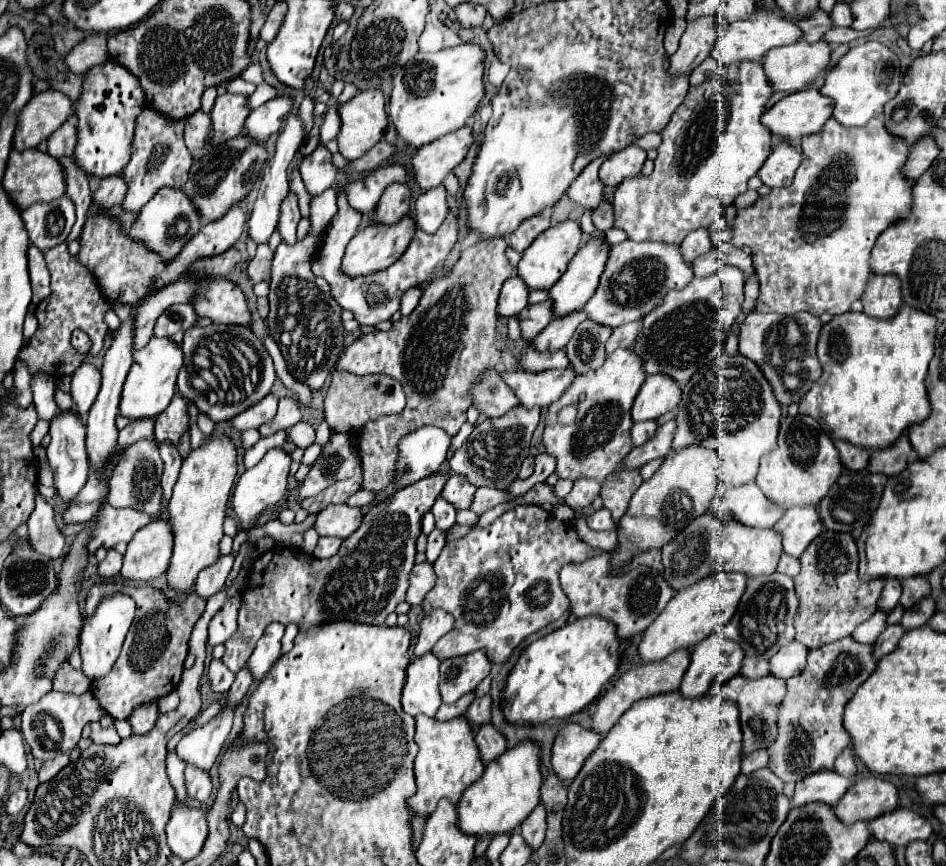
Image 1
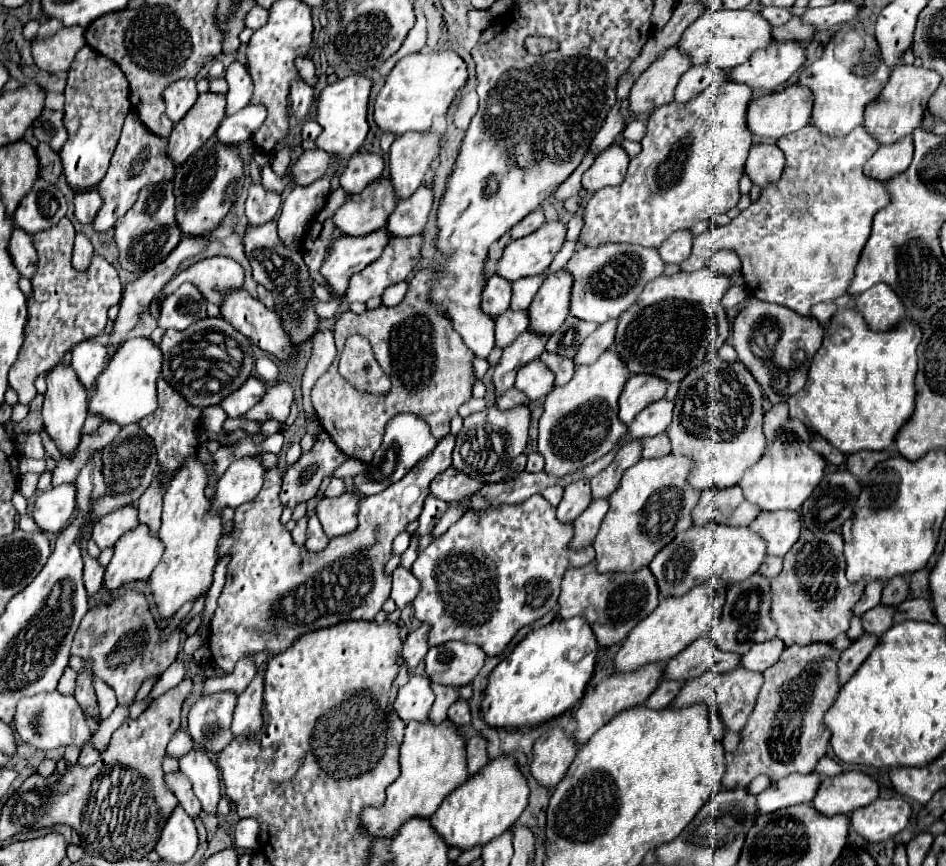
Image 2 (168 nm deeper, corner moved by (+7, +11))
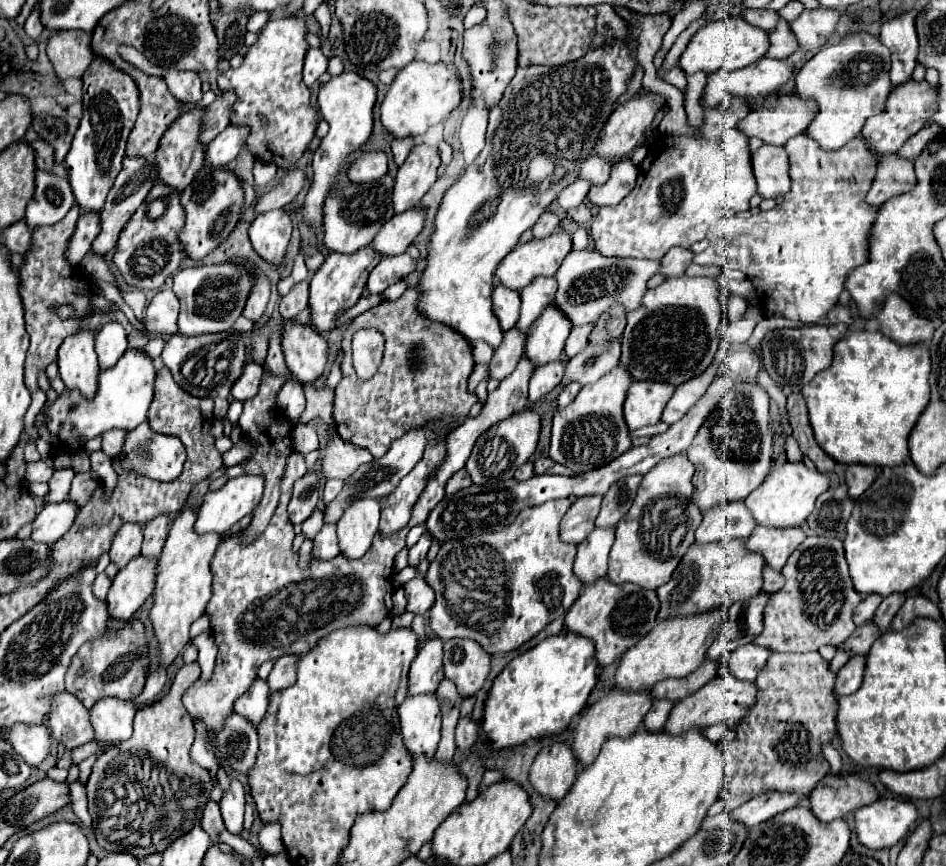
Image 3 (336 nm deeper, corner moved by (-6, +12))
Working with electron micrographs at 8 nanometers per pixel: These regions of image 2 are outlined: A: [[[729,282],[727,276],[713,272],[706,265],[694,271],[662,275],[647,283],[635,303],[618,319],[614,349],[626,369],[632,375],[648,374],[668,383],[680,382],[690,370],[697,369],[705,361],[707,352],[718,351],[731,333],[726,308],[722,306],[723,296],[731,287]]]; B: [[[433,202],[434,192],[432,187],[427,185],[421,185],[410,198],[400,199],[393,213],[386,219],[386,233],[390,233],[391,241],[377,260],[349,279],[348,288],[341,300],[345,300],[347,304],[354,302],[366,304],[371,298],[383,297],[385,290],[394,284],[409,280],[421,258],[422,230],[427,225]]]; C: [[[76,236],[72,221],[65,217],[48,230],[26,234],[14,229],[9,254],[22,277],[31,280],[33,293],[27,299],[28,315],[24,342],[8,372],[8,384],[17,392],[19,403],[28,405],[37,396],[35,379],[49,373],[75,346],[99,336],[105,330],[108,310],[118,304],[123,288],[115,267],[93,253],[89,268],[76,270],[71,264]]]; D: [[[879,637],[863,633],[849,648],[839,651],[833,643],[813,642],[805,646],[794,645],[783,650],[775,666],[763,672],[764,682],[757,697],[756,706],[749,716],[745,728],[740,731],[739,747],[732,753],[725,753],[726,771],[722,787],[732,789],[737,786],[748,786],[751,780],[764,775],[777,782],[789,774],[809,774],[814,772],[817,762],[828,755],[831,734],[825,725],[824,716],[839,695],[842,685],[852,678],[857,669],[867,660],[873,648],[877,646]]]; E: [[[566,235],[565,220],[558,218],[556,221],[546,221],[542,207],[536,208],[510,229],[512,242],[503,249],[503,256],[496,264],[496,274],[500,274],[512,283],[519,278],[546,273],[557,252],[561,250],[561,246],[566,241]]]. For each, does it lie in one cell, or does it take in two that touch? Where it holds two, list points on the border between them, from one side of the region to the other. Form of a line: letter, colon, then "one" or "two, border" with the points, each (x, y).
A: one
B: two, border (421, 235), (406, 236), (391, 236)
C: two, border (32, 235), (31, 241), (36, 250), (37, 263), (30, 279)
D: two, border (842, 651), (837, 662), (837, 681), (841, 685)
E: two, border (545, 220), (537, 229), (523, 237), (512, 240)

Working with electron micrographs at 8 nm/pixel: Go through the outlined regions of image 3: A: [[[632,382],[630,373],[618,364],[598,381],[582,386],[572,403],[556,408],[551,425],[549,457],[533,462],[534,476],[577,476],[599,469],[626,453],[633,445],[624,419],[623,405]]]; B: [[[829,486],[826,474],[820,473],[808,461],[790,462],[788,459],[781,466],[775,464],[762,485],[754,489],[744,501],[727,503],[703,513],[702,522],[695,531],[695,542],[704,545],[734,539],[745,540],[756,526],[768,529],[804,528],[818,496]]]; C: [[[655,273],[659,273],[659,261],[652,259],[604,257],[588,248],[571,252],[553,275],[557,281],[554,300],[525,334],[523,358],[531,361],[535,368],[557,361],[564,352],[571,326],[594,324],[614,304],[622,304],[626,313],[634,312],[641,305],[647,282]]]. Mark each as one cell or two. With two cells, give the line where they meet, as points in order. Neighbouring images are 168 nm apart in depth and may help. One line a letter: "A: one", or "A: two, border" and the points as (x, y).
A: two, border (548, 457), (560, 464), (564, 464), (577, 473)
B: two, border (743, 501), (749, 513), (756, 525)
C: two, border (551, 304), (564, 314), (571, 325)

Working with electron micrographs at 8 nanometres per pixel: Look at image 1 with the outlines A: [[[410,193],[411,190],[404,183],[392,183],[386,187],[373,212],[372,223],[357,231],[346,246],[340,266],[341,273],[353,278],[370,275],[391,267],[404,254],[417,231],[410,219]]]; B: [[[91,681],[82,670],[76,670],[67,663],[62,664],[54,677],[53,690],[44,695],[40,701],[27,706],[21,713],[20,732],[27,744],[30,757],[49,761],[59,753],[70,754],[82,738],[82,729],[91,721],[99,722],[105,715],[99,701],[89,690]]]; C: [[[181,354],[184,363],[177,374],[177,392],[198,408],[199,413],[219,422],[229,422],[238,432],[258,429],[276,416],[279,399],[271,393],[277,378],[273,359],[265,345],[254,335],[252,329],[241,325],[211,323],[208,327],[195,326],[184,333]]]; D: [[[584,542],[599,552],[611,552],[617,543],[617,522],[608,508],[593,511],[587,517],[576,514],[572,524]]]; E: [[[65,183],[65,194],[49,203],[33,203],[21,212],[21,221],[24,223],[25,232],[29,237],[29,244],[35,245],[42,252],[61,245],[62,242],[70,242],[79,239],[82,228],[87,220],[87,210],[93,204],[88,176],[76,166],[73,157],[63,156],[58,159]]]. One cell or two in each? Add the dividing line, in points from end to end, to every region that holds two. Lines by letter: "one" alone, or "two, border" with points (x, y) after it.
A: two, border (409, 216), (404, 216), (397, 222), (386, 226), (384, 224), (372, 223)
B: two, border (53, 690), (56, 689), (70, 693), (82, 693), (86, 689), (88, 690)
C: two, border (270, 391), (266, 396), (228, 421)
D: two, border (585, 517), (584, 521), (593, 530), (615, 530)
E: two, border (65, 193), (74, 206), (76, 218), (67, 235), (67, 241)

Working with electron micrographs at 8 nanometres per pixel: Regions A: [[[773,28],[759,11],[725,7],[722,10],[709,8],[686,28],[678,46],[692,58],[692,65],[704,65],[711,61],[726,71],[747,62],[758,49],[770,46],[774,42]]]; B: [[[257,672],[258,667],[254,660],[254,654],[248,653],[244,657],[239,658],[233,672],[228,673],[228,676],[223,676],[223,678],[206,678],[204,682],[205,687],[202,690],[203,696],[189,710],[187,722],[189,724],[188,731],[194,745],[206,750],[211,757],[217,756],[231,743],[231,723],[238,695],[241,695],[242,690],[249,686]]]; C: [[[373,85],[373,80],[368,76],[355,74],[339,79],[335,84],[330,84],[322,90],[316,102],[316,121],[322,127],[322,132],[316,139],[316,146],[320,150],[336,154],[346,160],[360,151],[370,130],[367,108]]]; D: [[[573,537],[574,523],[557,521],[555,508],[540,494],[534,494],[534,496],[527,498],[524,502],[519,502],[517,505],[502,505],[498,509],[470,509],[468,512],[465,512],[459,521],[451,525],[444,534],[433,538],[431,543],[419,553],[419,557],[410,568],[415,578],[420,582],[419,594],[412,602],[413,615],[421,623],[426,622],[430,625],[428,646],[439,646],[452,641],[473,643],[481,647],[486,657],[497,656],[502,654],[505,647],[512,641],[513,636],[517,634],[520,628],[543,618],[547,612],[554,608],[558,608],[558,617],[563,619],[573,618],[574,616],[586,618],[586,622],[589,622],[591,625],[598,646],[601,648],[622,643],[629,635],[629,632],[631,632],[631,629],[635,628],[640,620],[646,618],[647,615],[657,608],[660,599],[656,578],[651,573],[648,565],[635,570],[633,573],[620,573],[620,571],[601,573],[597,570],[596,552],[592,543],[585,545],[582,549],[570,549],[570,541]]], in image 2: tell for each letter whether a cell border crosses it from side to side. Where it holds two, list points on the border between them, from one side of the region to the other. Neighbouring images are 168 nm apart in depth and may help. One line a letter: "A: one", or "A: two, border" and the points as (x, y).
A: one
B: two, border (238, 694), (229, 690), (221, 690), (203, 695)
C: one
D: two, border (594, 561), (589, 561), (583, 565), (570, 566), (562, 574), (557, 607)

